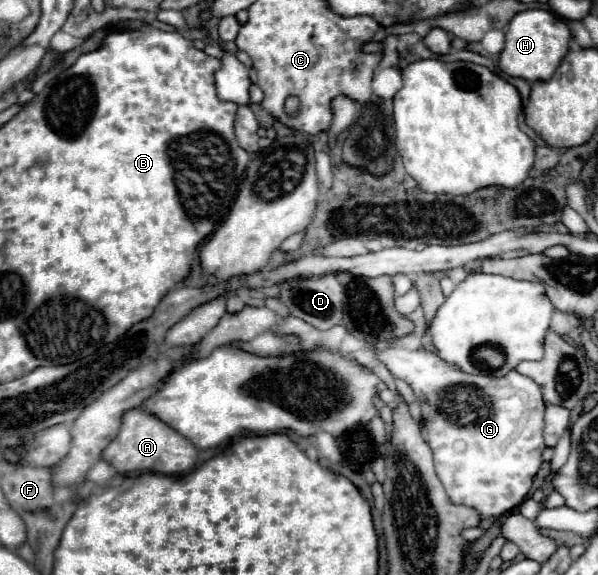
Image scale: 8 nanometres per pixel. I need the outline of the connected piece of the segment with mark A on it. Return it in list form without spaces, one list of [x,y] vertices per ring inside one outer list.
[[[137,407],[123,415],[121,429],[117,437],[105,447],[101,459],[107,461],[117,473],[153,471],[153,473],[163,473],[163,475],[175,475],[175,473],[187,473],[195,467],[197,449],[189,439],[183,439],[183,435],[167,427],[163,421],[155,419],[153,415]]]

